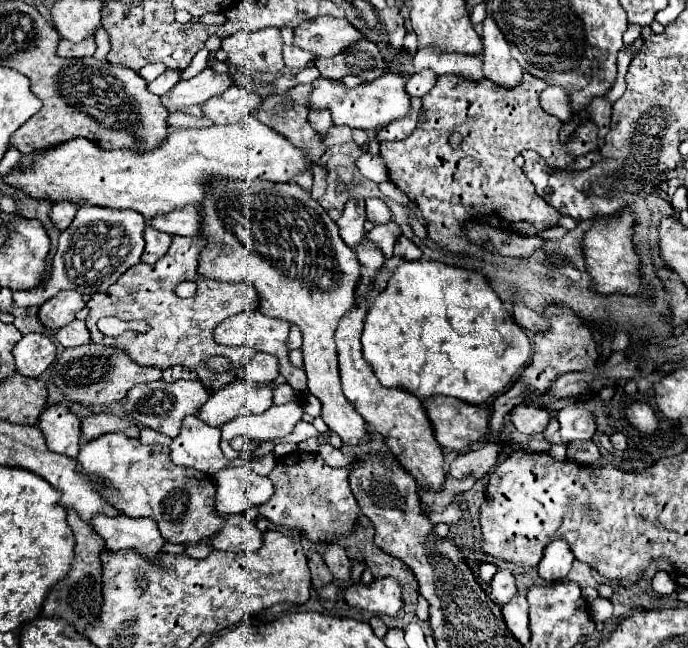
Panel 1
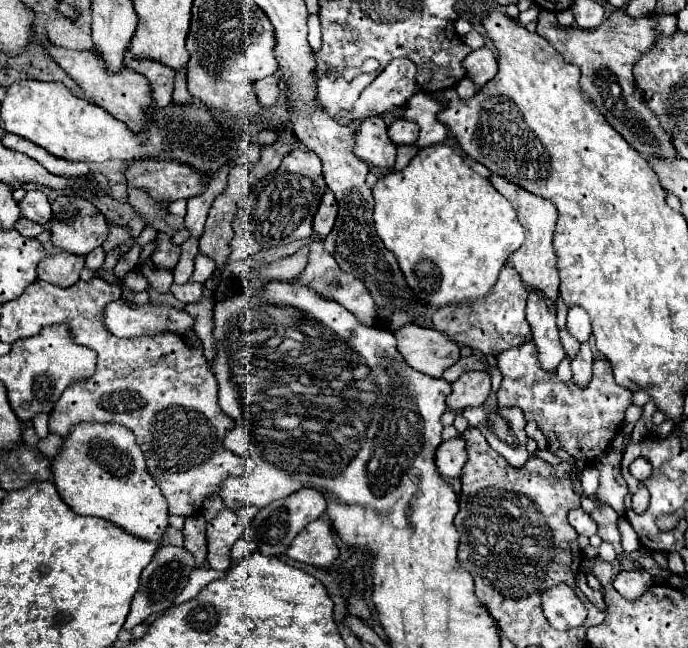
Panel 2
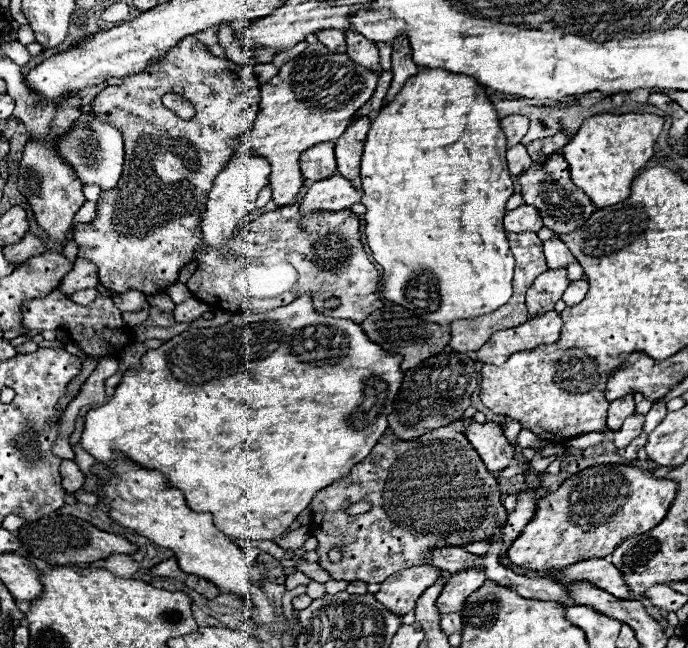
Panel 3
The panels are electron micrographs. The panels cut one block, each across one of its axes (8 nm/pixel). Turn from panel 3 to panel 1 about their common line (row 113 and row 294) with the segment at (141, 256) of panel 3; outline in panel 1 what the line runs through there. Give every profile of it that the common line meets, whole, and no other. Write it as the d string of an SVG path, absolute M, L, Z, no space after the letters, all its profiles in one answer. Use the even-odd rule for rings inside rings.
M172 236L172 246L158 262L154 264L140 262L128 268L118 278L118 282L112 284L108 290L96 292L86 304L90 308L86 326L92 334L92 342L96 344L102 342L106 346L124 350L130 356L130 360L140 366L158 366L166 370L174 364L182 364L182 366L194 368L198 372L198 378L206 384L206 388L210 388L208 382L212 382L214 390L230 384L240 374L238 370L242 368L242 364L246 364L256 354L256 350L248 346L222 346L214 340L212 334L214 334L214 328L224 318L240 314L240 312L256 310L258 292L246 282L218 282L218 280L210 280L198 274L198 260L204 248L206 248L206 240L202 236L194 236L194 238ZM182 280L194 280L198 284L198 292L192 298L182 300L174 294L176 284ZM102 316L116 316L124 322L144 320L150 326L150 330L144 334L128 330L116 338L108 338L96 328L96 322ZM210 354L226 354L230 360L230 370L212 372L206 366L206 360Z

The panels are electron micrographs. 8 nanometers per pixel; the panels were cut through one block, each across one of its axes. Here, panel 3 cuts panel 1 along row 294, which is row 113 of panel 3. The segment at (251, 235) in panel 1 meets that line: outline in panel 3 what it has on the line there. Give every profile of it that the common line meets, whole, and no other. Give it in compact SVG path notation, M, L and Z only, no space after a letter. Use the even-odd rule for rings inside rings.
M308 44L306 50L300 52L300 56L286 62L268 84L260 86L260 112L254 120L254 128L240 138L240 146L236 152L254 150L256 154L264 156L270 162L272 172L268 178L268 186L272 188L274 202L278 206L292 204L296 194L300 192L300 186L304 182L300 174L300 166L298 166L300 154L310 146L340 138L344 130L350 126L354 112L372 98L376 82L378 82L376 70L368 70L366 66L352 62L346 54L334 54L322 44Z

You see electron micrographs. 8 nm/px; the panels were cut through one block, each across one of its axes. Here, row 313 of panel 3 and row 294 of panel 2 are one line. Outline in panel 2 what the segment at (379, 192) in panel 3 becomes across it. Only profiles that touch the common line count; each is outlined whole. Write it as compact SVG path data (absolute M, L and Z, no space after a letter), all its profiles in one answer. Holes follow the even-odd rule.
M446 144L420 148L402 172L390 172L380 178L372 194L376 202L374 224L378 236L396 256L408 288L432 312L450 304L468 304L486 298L498 282L498 274L506 266L508 256L524 242L524 228L512 204Z

